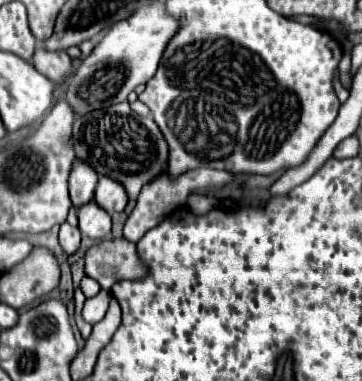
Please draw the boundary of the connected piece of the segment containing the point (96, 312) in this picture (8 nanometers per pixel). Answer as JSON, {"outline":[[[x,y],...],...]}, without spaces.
{"outline":[[[101,290],[95,298],[89,298],[85,300],[85,308],[83,308],[83,318],[91,324],[99,322],[105,312],[107,312],[107,306],[109,306],[109,300],[111,300],[111,294],[107,290]]]}

